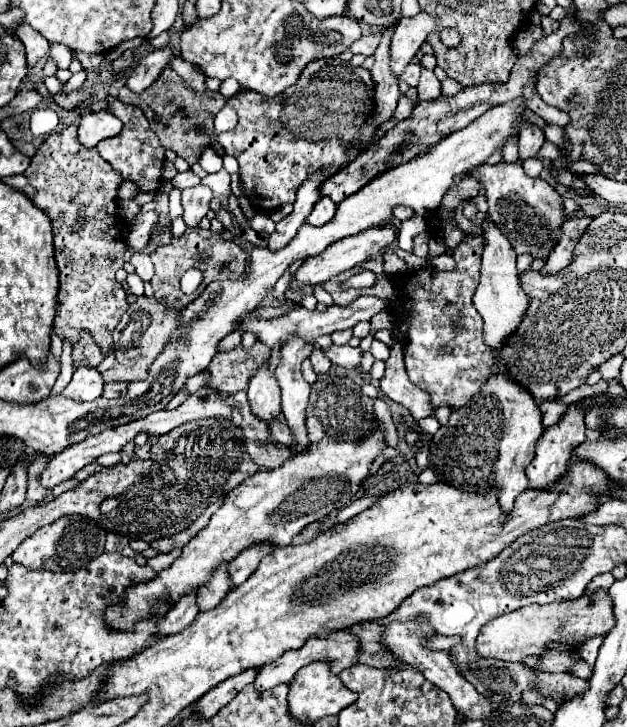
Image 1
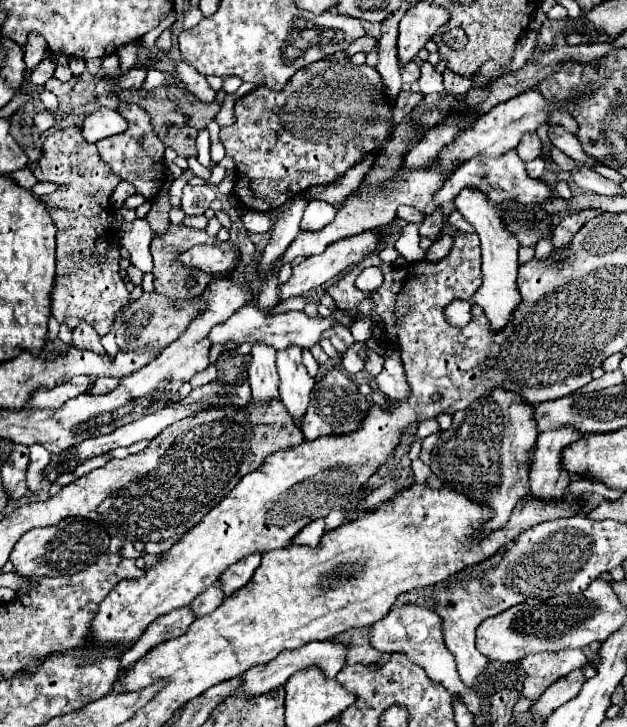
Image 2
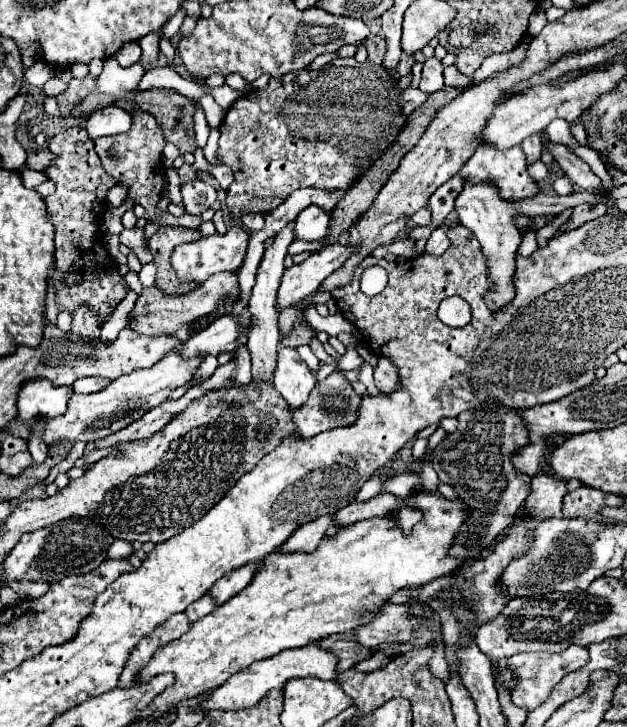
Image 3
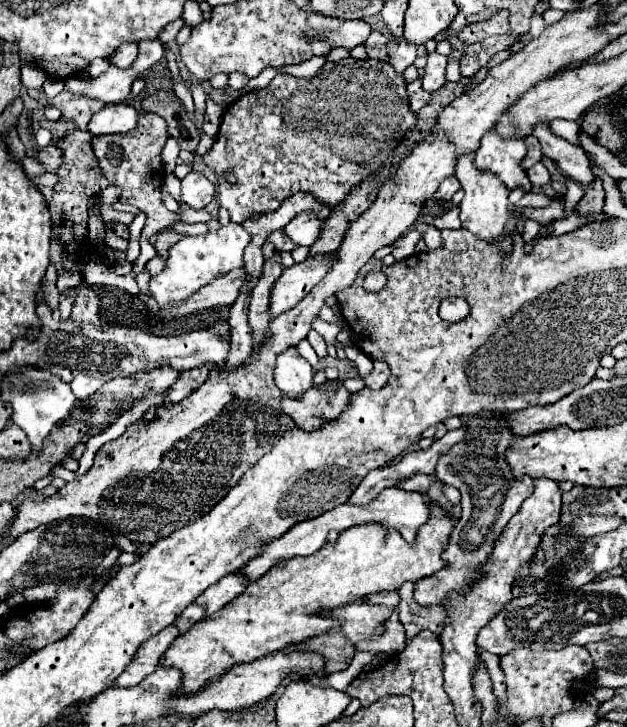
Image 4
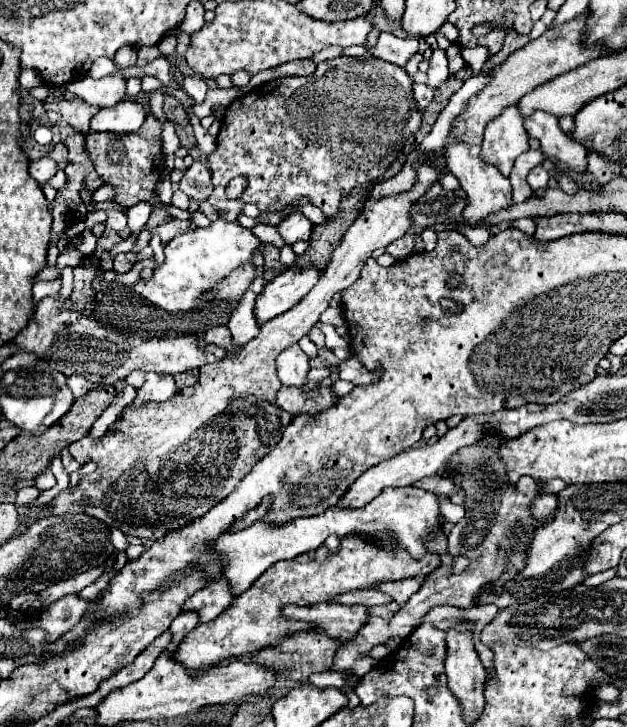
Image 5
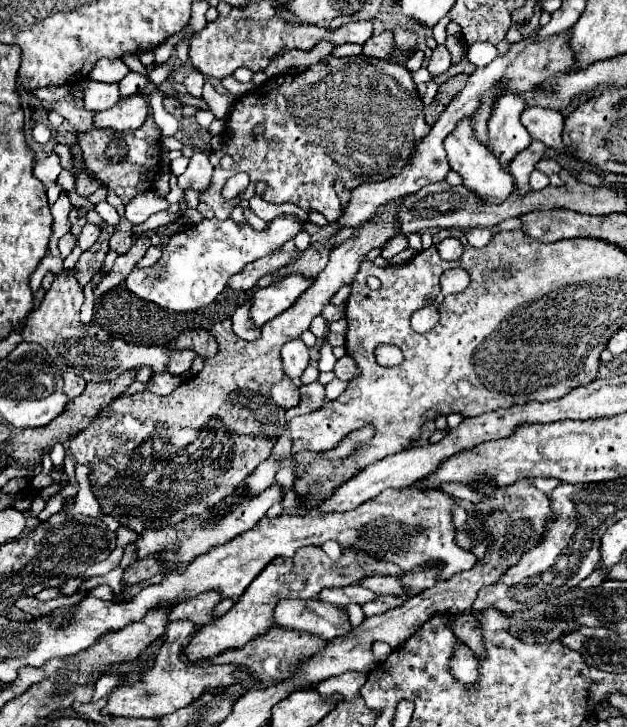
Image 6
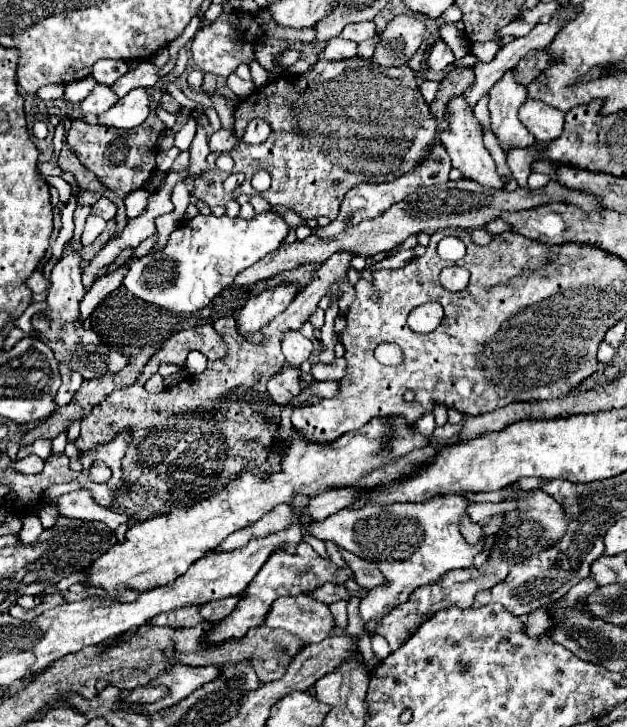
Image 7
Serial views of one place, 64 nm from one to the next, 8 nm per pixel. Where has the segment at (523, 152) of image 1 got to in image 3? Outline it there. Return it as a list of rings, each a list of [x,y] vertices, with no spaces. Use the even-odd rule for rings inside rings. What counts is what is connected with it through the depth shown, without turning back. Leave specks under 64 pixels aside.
[[[528,136],[528,138],[524,138],[524,142],[520,146],[522,146],[522,152],[526,154],[526,162],[528,164],[540,160],[540,152],[542,152],[540,136]]]

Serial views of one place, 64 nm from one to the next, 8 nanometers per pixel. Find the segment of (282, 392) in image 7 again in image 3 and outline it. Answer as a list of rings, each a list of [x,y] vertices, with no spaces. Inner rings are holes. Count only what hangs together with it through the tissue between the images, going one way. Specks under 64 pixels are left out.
[[[334,370],[334,372],[330,374],[330,378],[328,378],[328,388],[322,388],[322,386],[326,386],[326,382],[324,382],[324,384],[318,384],[318,386],[312,390],[306,406],[302,406],[302,408],[298,408],[298,410],[292,410],[294,424],[298,426],[298,430],[300,430],[300,434],[302,434],[304,438],[312,438],[312,436],[316,436],[316,434],[320,434],[320,432],[332,430],[332,428],[336,428],[336,426],[340,428],[340,426],[352,424],[352,420],[356,420],[356,412],[358,412],[358,408],[360,408],[360,398],[362,398],[362,396],[354,392],[352,384],[346,380],[346,376],[344,376],[340,370]]]

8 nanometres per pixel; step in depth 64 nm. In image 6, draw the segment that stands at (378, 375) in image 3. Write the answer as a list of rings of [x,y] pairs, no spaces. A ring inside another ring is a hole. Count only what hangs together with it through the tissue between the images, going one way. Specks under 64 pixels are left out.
[[[344,356],[344,358],[336,360],[334,376],[336,376],[336,378],[340,378],[340,380],[350,382],[350,380],[354,380],[354,378],[358,378],[358,376],[360,376],[360,370],[358,370],[356,362],[354,362],[350,356]]]

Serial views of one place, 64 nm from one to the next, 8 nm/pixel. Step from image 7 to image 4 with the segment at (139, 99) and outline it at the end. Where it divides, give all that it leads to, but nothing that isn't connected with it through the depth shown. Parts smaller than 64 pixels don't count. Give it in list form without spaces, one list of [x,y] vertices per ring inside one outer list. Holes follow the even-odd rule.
[[[128,104],[106,106],[92,116],[92,120],[88,122],[88,132],[92,136],[126,134],[132,128],[136,128],[136,120],[138,120],[138,112]]]

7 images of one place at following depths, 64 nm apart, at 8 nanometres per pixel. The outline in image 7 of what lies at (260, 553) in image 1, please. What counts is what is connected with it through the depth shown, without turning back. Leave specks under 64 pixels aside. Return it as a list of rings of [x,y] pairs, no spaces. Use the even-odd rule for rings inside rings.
[[[196,604],[184,606],[184,608],[174,608],[172,612],[164,612],[160,616],[154,616],[150,620],[150,624],[154,626],[170,626],[170,628],[188,628],[188,626],[196,626],[200,622],[204,622],[204,618],[200,616],[200,608]]]

